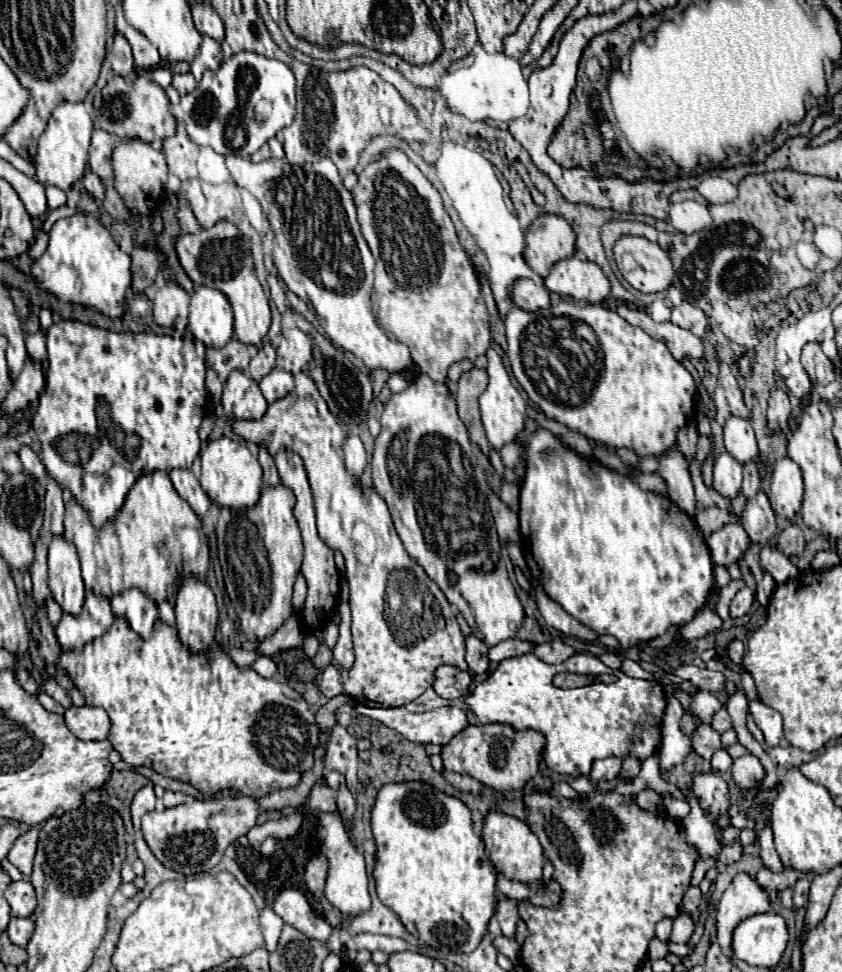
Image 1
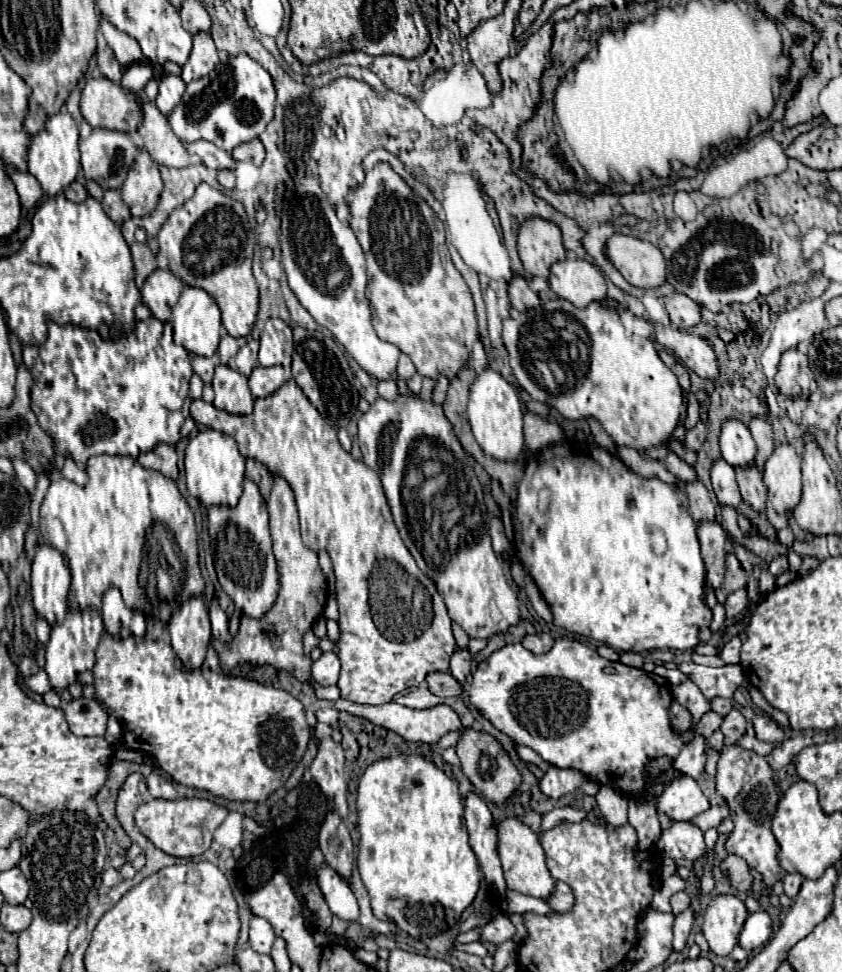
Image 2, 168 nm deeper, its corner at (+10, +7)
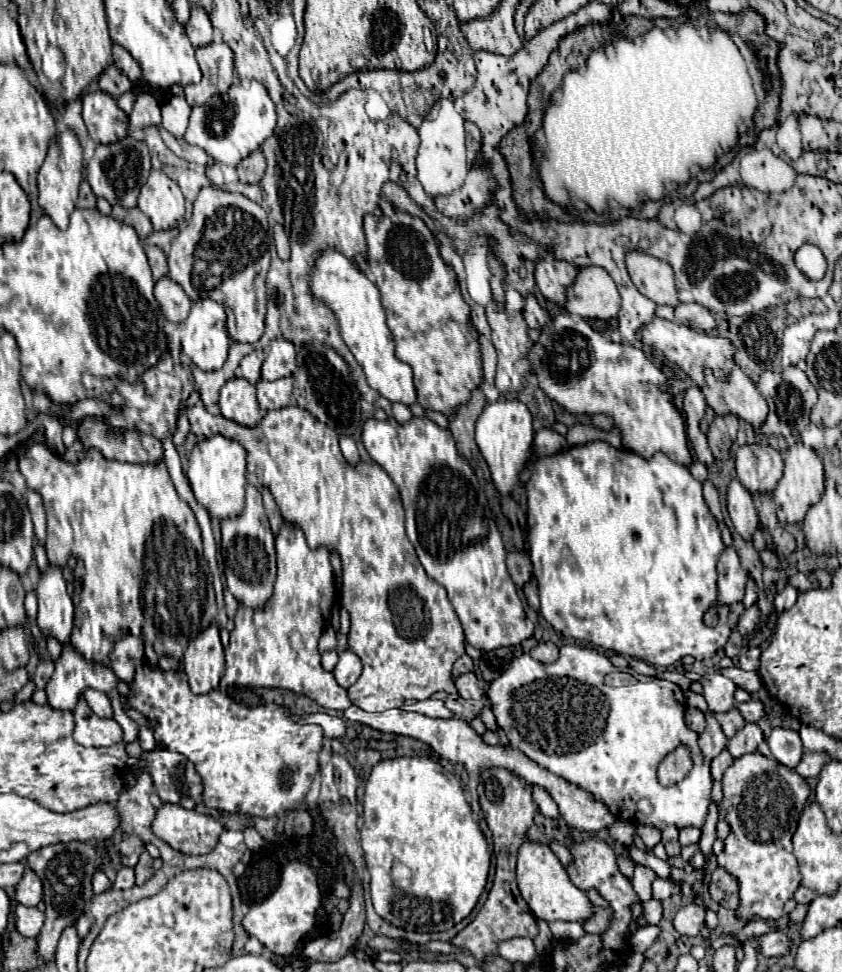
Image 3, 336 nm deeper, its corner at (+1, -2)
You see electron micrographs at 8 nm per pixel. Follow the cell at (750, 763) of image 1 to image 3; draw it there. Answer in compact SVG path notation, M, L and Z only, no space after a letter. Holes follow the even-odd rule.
M748 753L734 759L734 763L726 769L722 787L722 807L732 831L718 855L718 865L728 869L740 883L740 907L736 913L746 919L756 915L760 919L776 921L784 915L784 903L792 899L800 885L798 863L792 853L790 839L810 795L808 783L776 759L760 753Z

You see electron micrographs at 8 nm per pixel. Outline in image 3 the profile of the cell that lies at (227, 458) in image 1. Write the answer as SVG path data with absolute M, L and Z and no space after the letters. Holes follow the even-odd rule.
M222 435L204 439L194 445L188 467L188 481L194 491L196 501L210 513L214 519L228 519L244 511L244 489L246 489L246 451L240 443L226 439Z

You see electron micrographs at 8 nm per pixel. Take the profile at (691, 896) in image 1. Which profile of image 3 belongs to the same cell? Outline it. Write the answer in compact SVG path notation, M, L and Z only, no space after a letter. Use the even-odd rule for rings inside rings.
M696 903L684 905L674 917L674 927L682 935L698 935L702 923L704 923L704 907Z

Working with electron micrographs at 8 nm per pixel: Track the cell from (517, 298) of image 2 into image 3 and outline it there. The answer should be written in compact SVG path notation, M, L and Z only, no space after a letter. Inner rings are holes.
M528 295L528 297L526 297L522 315L524 315L524 319L526 319L526 323L528 323L530 329L542 329L542 327L550 321L548 311L538 305L538 301L536 301L534 295Z

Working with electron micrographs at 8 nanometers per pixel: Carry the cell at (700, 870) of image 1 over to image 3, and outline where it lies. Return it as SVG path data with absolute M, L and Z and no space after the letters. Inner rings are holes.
M648 925L648 927L638 929L638 931L630 937L630 943L632 943L634 951L644 953L644 951L646 951L646 949L660 937L660 933L662 933L660 925Z

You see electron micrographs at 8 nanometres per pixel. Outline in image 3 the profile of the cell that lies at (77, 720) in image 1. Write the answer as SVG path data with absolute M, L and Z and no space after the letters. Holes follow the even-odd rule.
M84 699L74 709L74 739L84 747L108 747L122 741L122 729L114 719L102 719L92 713Z

